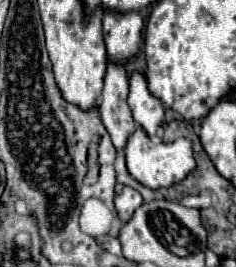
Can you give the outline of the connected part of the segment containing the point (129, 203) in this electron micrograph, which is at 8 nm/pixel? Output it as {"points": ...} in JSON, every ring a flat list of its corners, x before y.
{"points":[[124,187,122,193,116,195,114,203,116,203,118,217,122,221,128,221,132,217,132,213,142,205,142,195,136,189,132,189,132,187]]}

